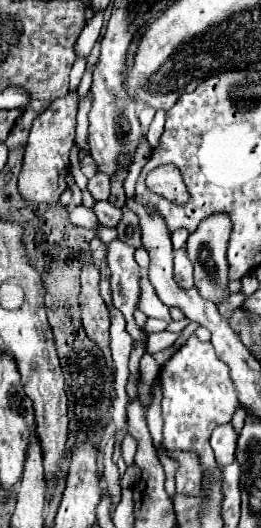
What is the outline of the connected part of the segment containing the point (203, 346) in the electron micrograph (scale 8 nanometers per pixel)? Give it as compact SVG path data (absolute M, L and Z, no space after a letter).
M195 334L173 354L169 362L161 368L161 390L163 390L163 446L169 450L189 450L197 452L201 458L203 472L213 468L215 456L209 446L211 432L231 422L237 408L241 408L235 386L229 376L229 366L223 364L211 342L197 340Z

